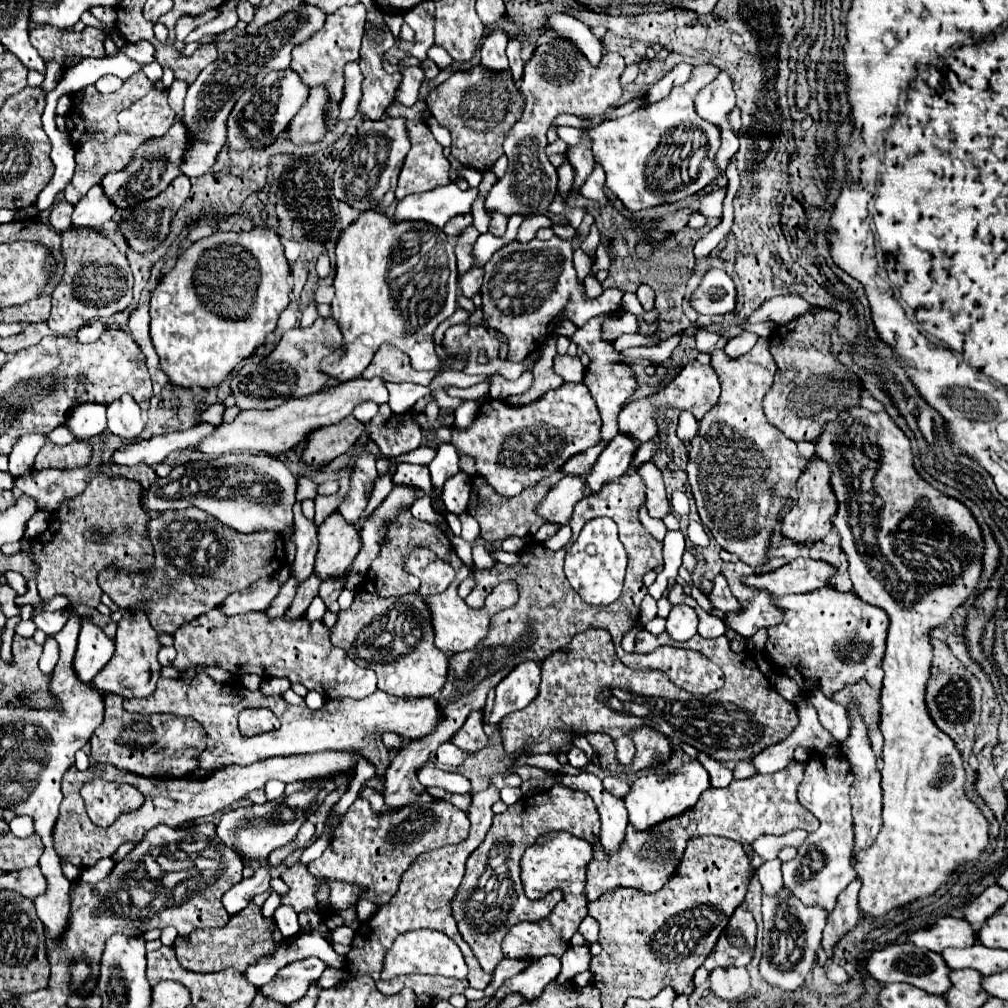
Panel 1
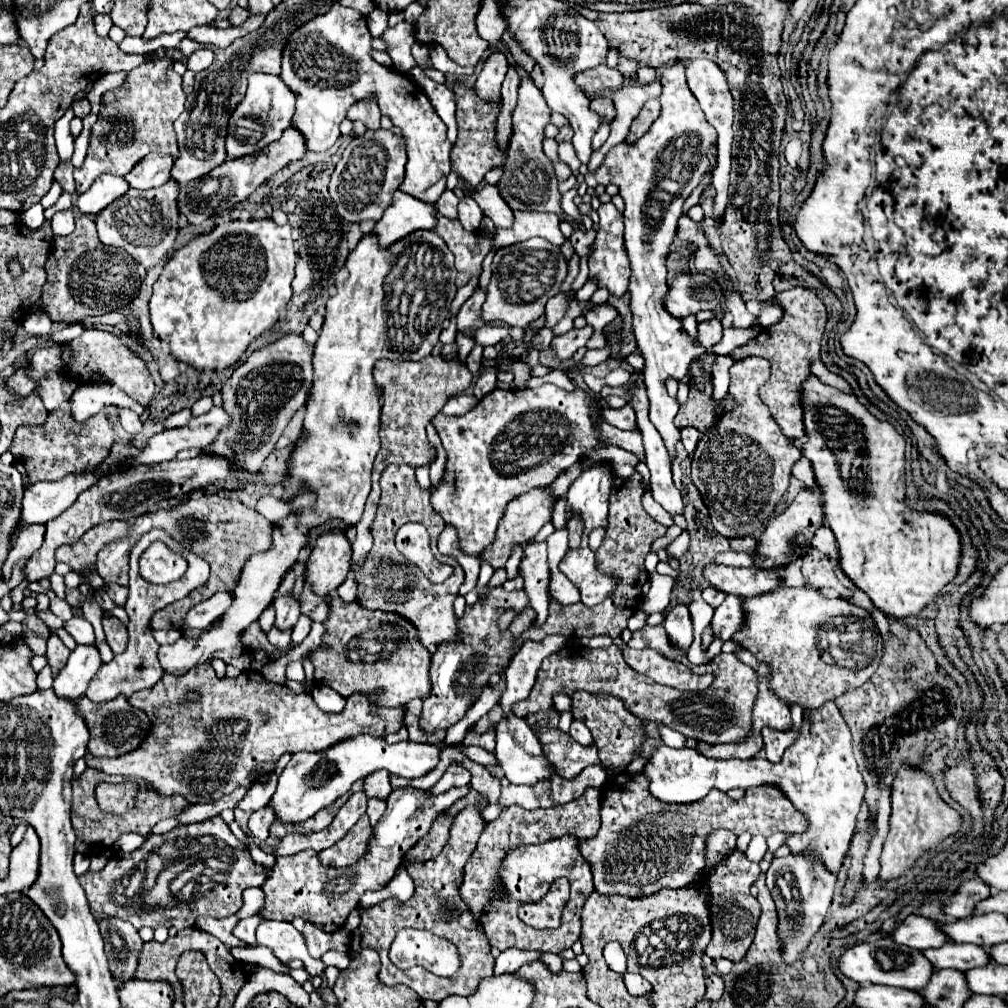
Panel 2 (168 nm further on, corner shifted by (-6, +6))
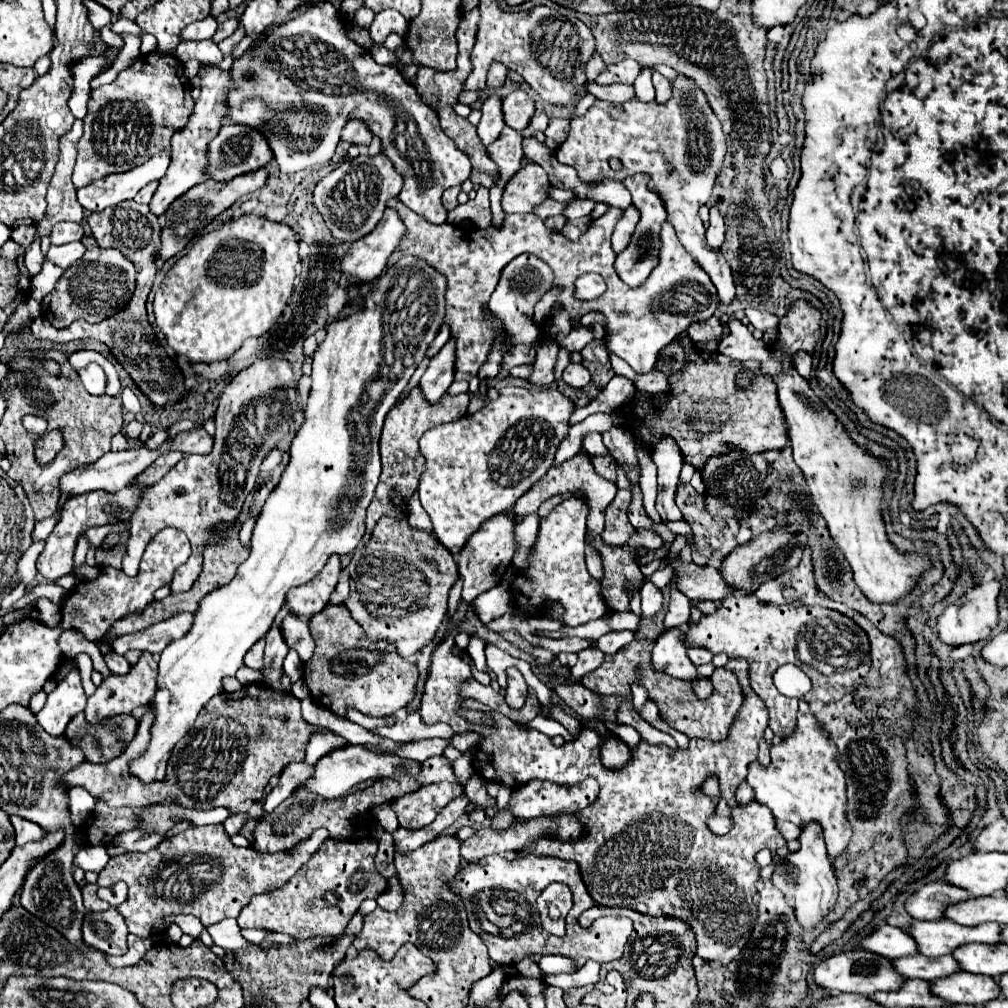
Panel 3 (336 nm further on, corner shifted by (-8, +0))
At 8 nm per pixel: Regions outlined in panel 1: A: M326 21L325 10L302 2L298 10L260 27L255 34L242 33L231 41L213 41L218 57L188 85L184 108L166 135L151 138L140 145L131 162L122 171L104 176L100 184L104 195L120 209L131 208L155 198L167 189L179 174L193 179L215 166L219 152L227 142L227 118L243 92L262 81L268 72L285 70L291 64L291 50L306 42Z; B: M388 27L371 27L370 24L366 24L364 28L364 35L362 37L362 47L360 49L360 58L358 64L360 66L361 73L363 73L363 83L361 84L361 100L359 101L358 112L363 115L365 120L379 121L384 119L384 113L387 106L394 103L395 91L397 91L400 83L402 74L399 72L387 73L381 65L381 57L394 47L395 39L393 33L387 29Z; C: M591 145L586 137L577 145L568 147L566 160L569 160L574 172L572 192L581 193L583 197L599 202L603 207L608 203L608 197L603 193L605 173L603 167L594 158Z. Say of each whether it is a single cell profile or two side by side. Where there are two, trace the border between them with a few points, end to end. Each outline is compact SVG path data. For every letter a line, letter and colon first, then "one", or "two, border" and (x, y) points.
A: two, border (177, 118), (181, 121), (187, 132), (187, 145), (179, 164), (181, 173)
B: one
C: two, border (597, 161), (587, 177), (579, 192)

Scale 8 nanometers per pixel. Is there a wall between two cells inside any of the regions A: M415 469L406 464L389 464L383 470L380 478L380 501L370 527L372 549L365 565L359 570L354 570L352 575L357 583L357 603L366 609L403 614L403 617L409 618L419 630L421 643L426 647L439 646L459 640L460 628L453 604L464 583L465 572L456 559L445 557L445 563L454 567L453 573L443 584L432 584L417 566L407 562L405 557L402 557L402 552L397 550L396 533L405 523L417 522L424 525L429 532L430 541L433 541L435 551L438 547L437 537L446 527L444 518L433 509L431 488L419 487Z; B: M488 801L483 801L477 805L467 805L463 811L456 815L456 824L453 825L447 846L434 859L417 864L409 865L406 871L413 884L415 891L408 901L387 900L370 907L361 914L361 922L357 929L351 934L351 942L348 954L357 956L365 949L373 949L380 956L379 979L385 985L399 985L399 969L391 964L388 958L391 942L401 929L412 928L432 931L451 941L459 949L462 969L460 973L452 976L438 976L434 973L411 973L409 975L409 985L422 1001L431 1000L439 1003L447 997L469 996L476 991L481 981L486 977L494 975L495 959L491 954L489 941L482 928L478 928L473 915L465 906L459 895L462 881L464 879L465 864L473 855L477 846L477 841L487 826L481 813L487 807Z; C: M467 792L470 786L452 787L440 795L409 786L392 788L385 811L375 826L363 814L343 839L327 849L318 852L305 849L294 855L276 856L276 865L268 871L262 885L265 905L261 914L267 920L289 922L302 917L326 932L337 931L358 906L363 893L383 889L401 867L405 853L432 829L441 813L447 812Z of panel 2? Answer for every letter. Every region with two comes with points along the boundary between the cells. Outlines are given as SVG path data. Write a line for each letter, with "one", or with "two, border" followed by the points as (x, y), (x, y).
A: one
B: one
C: two, border (373, 826), (368, 850), (354, 864), (347, 867), (324, 866), (317, 859), (318, 852)

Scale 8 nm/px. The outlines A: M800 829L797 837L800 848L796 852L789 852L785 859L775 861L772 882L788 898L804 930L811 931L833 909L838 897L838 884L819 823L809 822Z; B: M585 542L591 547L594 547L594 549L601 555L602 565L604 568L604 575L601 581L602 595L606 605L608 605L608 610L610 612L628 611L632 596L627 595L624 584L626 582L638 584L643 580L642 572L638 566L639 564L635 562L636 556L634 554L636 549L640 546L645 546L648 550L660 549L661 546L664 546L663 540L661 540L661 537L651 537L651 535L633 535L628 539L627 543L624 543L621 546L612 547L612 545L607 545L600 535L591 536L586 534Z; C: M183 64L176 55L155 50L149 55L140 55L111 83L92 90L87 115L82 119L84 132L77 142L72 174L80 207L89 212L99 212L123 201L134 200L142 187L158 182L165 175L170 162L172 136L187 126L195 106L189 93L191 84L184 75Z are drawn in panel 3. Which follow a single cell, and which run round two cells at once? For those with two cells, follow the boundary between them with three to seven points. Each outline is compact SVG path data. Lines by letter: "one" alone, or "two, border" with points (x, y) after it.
A: one
B: one
C: two, border (169, 152), (165, 150), (157, 151), (138, 166), (126, 171), (106, 174), (76, 190)

